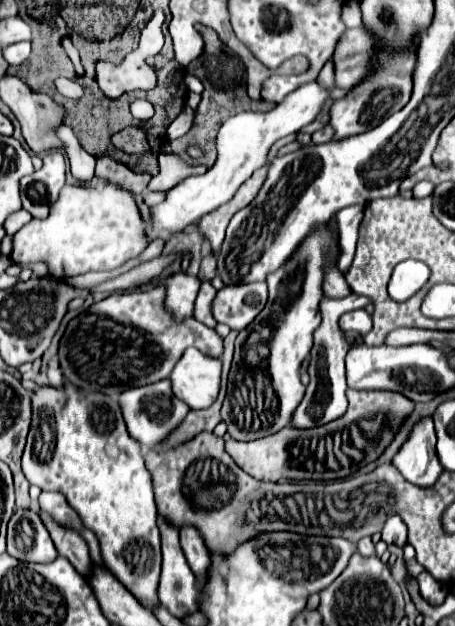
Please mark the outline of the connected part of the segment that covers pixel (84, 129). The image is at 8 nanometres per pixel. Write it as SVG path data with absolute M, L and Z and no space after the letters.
M84 75L84 77L76 77L76 79L78 79L80 85L84 87L84 95L82 95L78 101L72 101L72 103L68 101L68 103L64 103L64 107L66 107L66 111L68 111L68 113L66 113L66 123L74 129L74 133L76 133L76 137L78 137L80 145L82 145L90 155L108 155L108 157L112 157L112 159L116 159L116 161L120 161L120 163L126 163L130 169L134 169L134 171L138 171L138 173L156 175L156 173L158 173L156 153L142 153L142 155L138 155L138 157L132 157L132 155L126 155L126 153L118 151L118 149L112 145L112 141L110 141L110 137L112 137L114 133L122 131L124 127L128 127L128 125L144 127L146 123L134 121L134 117L130 115L130 111L120 111L120 109L126 109L126 107L122 107L122 105L126 105L126 103L122 103L122 99L120 99L118 105L116 105L112 99L108 99L108 97L100 91L100 87L98 87L94 75Z

